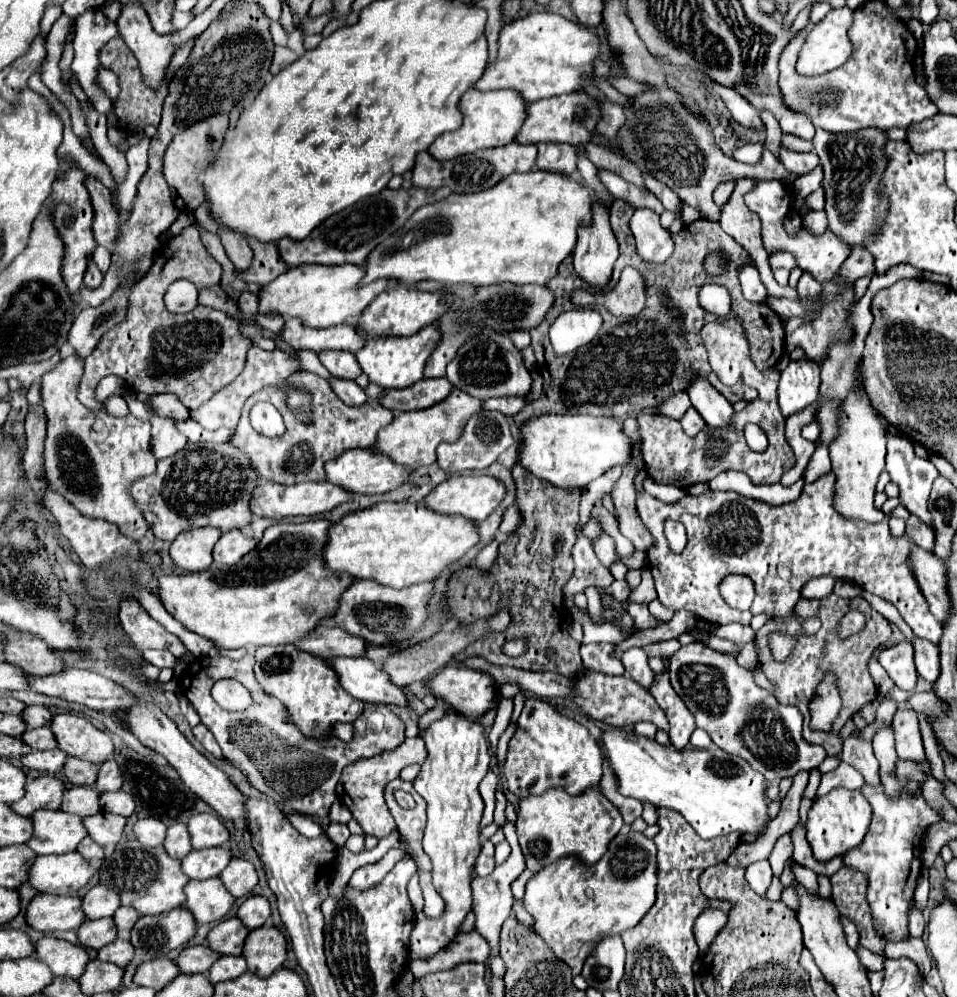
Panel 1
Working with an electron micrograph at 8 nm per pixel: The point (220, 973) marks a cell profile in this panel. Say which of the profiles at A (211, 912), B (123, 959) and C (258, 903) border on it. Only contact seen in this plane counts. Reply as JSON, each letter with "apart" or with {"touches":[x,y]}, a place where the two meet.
{"A":"apart","B":"apart","C":"apart"}

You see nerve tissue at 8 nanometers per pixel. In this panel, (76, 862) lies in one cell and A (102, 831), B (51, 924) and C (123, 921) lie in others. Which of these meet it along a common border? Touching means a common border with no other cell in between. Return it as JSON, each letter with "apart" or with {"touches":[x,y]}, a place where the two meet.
{"A":"apart","B":{"touches":[57,894]},"C":"apart"}

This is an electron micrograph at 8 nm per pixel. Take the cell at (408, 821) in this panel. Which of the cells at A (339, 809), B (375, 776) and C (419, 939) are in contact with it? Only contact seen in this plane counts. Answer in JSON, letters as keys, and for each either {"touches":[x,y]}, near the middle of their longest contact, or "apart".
{"A":"apart","B":{"touches":[386,802]},"C":{"touches":[425,824]}}

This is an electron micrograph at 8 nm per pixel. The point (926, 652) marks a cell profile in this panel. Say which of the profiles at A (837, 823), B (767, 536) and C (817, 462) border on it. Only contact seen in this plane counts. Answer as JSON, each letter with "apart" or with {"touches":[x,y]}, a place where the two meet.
{"A":"apart","B":{"touches":[926,639]},"C":"apart"}

